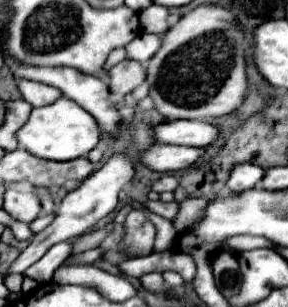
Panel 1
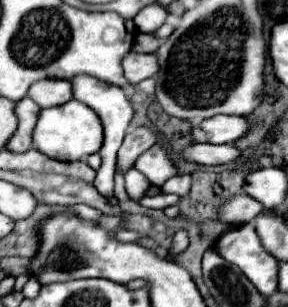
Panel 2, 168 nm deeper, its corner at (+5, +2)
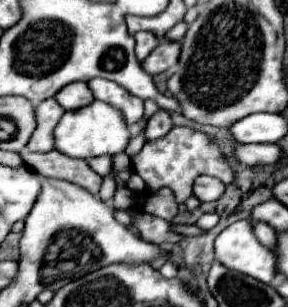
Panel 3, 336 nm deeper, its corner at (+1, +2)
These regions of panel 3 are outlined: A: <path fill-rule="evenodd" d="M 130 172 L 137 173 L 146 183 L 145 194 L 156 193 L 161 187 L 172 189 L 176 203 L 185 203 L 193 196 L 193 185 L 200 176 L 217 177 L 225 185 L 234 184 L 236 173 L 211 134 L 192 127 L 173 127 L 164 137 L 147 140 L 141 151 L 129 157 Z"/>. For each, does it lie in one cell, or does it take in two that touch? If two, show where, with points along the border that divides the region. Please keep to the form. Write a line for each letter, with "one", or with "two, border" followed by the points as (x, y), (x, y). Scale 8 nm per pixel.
A: one

